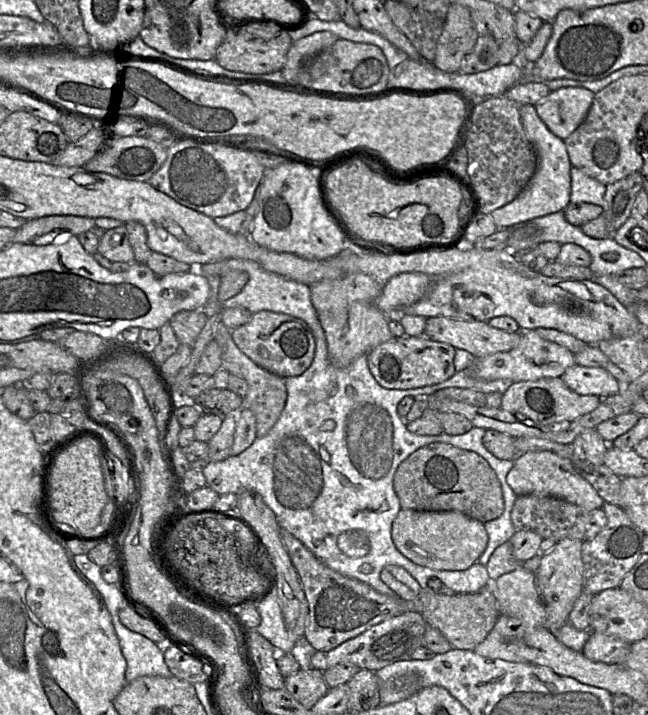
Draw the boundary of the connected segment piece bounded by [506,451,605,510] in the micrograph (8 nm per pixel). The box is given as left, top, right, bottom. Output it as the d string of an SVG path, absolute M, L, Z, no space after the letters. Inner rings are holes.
M527 451L518 454L507 474L507 484L516 496L537 495L563 499L586 510L601 508L605 503L570 459L551 451Z

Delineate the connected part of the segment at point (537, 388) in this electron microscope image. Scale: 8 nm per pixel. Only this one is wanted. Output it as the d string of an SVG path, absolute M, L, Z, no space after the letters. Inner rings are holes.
M561 377L541 378L535 381L512 383L502 396L501 409L517 417L531 420L538 426L569 421L572 422L598 407L601 398L594 395L579 395L563 382Z

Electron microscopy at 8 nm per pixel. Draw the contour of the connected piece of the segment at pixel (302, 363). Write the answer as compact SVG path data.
M263 310L252 315L248 323L231 331L236 346L256 365L281 378L303 374L311 365L316 349L315 337L308 325L293 316Z

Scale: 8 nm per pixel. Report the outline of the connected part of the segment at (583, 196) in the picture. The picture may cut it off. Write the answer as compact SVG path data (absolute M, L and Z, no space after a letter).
M571 166L570 202L587 202L604 206L606 185L587 175L575 166Z

